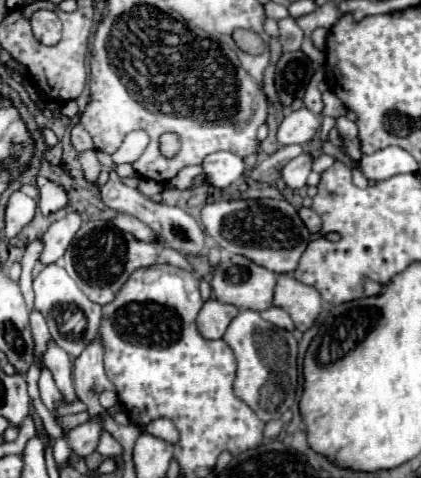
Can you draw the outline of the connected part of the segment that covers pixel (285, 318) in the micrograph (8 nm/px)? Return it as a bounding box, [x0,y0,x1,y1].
[261,307,295,331]

